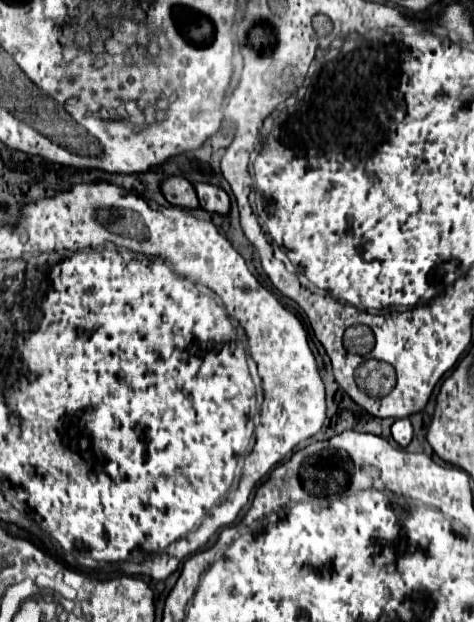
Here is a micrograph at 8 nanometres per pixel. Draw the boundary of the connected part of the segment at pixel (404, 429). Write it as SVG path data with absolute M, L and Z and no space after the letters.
M405 418L405 420L395 420L395 424L391 426L391 434L393 434L393 440L405 448L411 438L413 438L413 428L411 428L411 422Z

